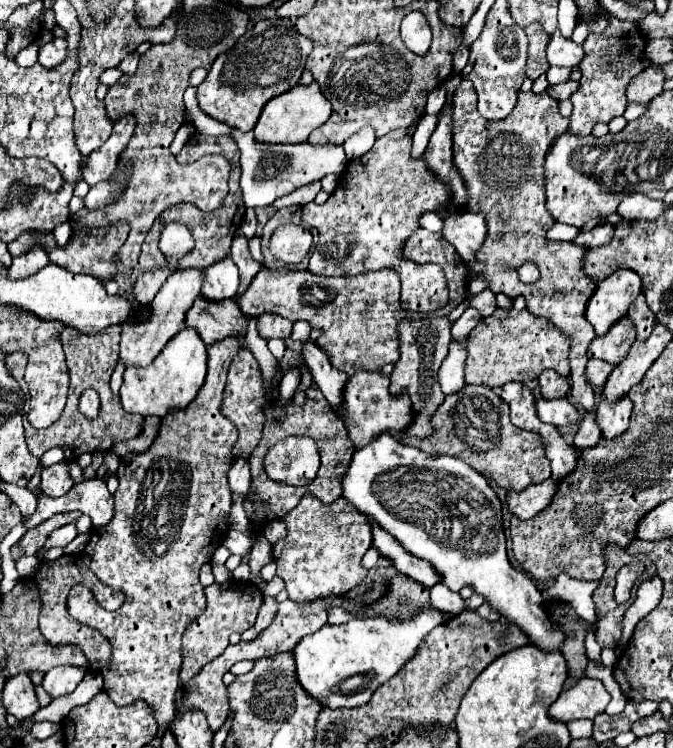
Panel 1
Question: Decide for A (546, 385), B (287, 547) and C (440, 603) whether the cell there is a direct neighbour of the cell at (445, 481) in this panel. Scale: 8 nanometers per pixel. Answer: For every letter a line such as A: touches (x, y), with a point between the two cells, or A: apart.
A: apart
B: touches (355, 507)
C: touches (448, 588)

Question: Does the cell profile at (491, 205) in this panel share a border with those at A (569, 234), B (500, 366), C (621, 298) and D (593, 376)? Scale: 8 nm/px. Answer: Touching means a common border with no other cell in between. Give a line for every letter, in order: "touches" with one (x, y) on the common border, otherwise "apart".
A: touches (555, 240)
B: touches (559, 330)
C: touches (585, 309)
D: touches (584, 374)

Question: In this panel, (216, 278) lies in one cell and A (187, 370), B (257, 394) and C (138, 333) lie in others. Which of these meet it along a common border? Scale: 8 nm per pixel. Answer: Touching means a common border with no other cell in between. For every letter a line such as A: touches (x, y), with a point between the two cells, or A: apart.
A: apart
B: apart
C: touches (202, 281)

